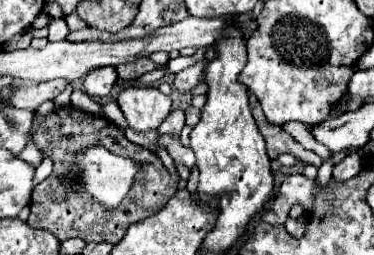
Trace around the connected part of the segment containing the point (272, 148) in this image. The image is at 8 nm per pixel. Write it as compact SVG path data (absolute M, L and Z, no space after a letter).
M249 93L249 105L251 105L253 117L255 117L257 125L259 125L259 131L265 135L267 153L269 153L271 159L277 159L277 157L283 155L283 153L291 153L291 155L295 155L295 157L299 157L299 159L303 159L303 161L309 161L309 163L316 168L321 166L323 162L321 157L315 155L313 151L305 151L291 135L283 133L281 127L271 125L271 123L265 119L265 115L263 115L263 111L261 111L261 107L259 107L259 101L255 99L253 93Z

